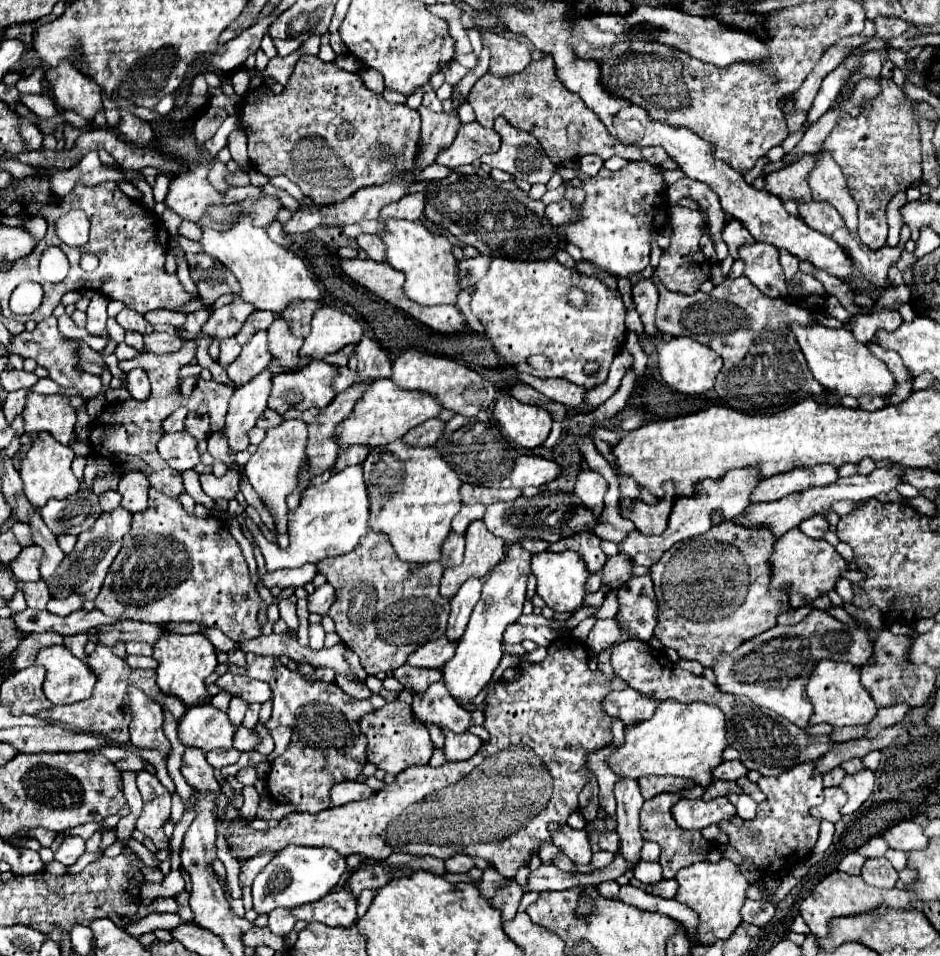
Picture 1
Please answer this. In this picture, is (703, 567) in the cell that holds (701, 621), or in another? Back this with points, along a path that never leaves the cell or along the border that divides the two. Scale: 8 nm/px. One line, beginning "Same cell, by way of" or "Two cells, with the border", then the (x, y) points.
Same cell, by way of (709, 594)

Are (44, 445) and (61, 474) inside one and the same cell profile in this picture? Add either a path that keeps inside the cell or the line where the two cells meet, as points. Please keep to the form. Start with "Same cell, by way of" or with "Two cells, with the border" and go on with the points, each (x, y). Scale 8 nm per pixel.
Same cell, by way of (47, 460)

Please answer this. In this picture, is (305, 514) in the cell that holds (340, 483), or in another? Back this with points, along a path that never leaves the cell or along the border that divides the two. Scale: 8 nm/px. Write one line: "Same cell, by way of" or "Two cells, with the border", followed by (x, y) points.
Same cell, by way of (332, 506)

